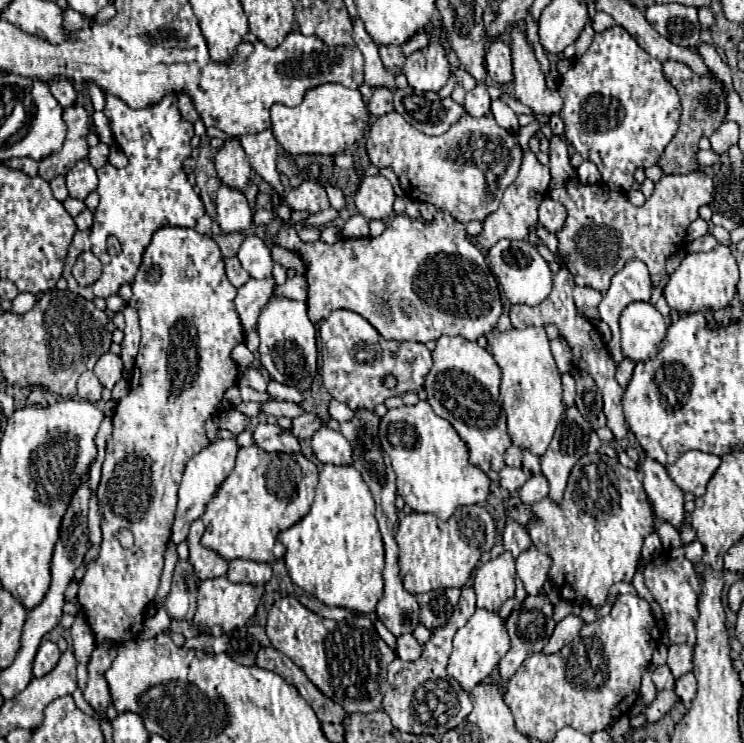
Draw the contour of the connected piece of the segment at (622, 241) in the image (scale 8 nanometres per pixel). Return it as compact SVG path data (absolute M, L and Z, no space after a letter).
M552 135L550 139L550 163L552 189L550 197L562 203L568 211L564 227L556 233L558 255L574 275L576 285L586 285L602 295L608 291L612 277L630 261L640 259L652 277L652 287L664 289L668 273L664 271L666 259L684 245L686 229L698 219L698 209L712 199L712 179L702 171L690 171L682 175L664 175L656 183L656 191L644 205L636 207L628 201L626 193L612 191L606 185L584 185L576 179L576 169L570 165L566 141Z

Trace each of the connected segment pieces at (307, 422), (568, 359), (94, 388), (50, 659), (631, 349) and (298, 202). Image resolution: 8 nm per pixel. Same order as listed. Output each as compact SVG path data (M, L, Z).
M304 413L304 417L292 419L290 433L292 433L294 437L298 437L298 439L308 439L308 437L312 437L312 433L314 433L316 429L320 429L320 425L322 425L322 421L320 421L316 415Z
M556 337L550 341L550 347L552 347L552 355L556 359L560 373L568 373L572 369L572 351L570 351L568 343L562 337Z
M84 371L78 379L78 397L86 399L90 403L98 403L100 393L102 393L102 385L96 379L96 375L92 371Z
M44 641L34 659L34 677L44 677L46 673L50 673L56 667L58 659L60 659L60 651L56 643Z
M632 303L620 317L622 329L622 353L624 357L638 361L648 361L656 357L658 345L666 335L664 317L652 303Z
M306 179L300 187L292 189L284 201L290 205L292 211L308 211L308 213L318 213L318 211L326 211L330 209L330 201L328 195L324 191L322 185L312 183L310 179Z

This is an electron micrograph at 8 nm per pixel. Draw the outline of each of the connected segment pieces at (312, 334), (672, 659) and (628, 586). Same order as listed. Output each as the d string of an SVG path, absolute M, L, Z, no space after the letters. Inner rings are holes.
M272 297L262 309L258 319L260 333L260 361L268 369L270 377L278 383L296 387L298 391L308 391L316 371L318 371L318 349L316 349L316 327L306 315L304 301L292 301L282 297Z
M670 645L668 647L668 665L670 665L674 679L692 671L692 667L694 667L692 655L694 655L694 649L688 645Z
M625 582L615 583L609 589L608 592L608 600L610 605L612 606L615 603L615 599L619 594L626 594L626 593L636 593L631 583L625 583Z

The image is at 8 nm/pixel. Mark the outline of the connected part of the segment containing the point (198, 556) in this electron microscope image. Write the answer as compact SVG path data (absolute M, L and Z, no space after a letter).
M194 521L190 525L190 533L188 533L188 547L190 547L190 557L188 561L194 567L194 573L204 581L204 579L216 579L226 575L228 571L228 561L222 559L218 553L214 553L212 549L206 549L200 545L200 537L204 533L204 523L202 521Z

